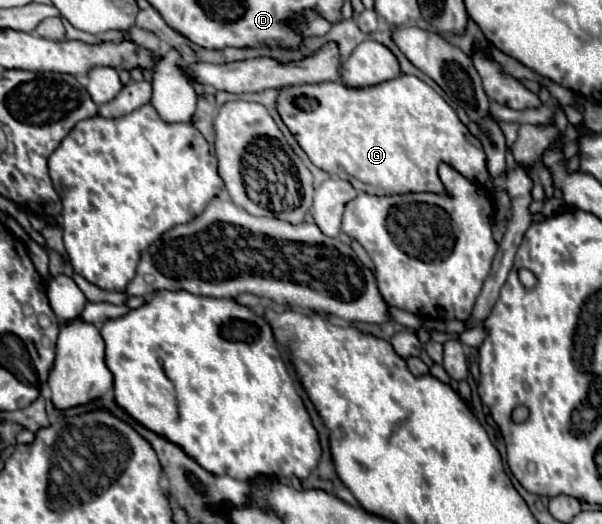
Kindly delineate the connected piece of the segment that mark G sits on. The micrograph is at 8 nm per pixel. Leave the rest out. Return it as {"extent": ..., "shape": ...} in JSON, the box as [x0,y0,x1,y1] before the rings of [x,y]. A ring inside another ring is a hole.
{"extent":[277,74,489,194],"shape":[[[401,74],[393,80],[367,88],[351,88],[341,82],[289,86],[277,94],[277,112],[317,168],[329,172],[331,176],[349,180],[357,190],[369,194],[445,192],[437,176],[439,162],[449,162],[459,174],[473,182],[485,184],[489,180],[489,172],[485,168],[485,152],[479,140],[469,134],[469,130],[457,118],[455,110],[417,76]],[[297,96],[315,98],[315,108],[311,112],[303,112],[293,104]]]}

